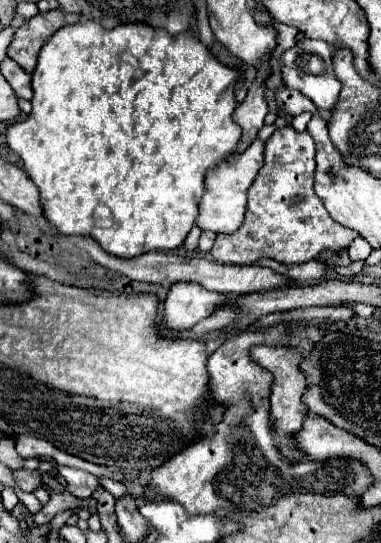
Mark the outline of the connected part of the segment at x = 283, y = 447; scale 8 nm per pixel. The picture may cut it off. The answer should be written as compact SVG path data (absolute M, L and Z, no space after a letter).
M254 346L252 348L252 358L262 368L270 370L272 376L274 376L274 382L272 382L272 388L270 388L270 416L272 416L272 422L274 422L274 444L278 446L278 450L288 460L300 460L302 454L298 452L294 442L290 442L290 434L298 432L302 428L302 420L304 420L304 414L306 414L306 406L300 400L304 390L306 390L306 380L304 380L304 376L298 370L298 364L300 364L302 356L292 346L288 346L288 348Z

